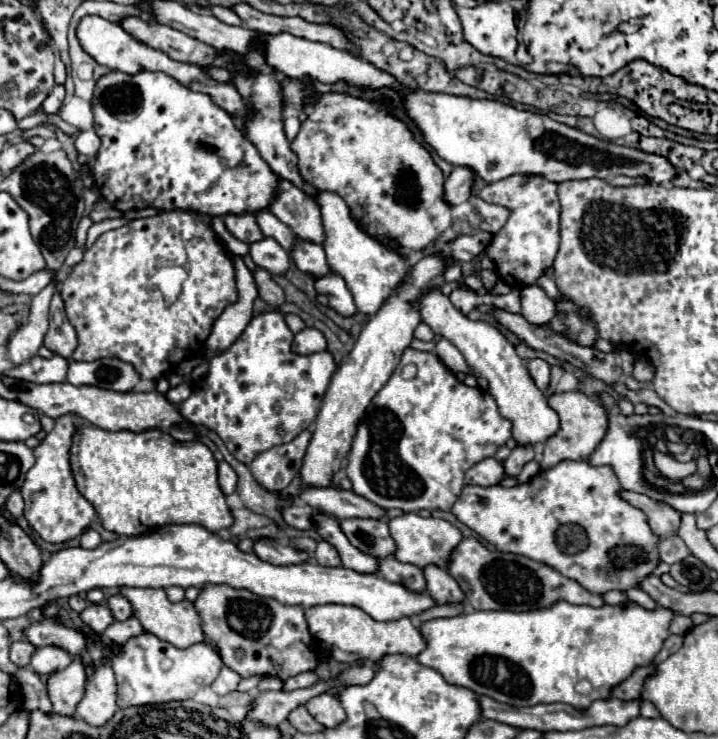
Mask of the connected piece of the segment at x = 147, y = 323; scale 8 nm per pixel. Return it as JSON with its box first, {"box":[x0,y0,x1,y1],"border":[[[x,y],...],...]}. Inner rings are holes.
{"box":[61,210,237,380],"border":[[[167,210],[151,218],[131,220],[129,224],[97,238],[97,242],[85,252],[83,260],[71,270],[71,276],[61,284],[65,314],[79,338],[73,360],[91,362],[99,358],[119,358],[133,364],[141,378],[157,380],[211,336],[215,320],[227,306],[237,302],[233,258],[219,242],[211,220],[211,216],[191,210]],[[163,266],[181,266],[187,272],[181,294],[173,304],[165,304],[159,288],[149,288],[149,278]]]}

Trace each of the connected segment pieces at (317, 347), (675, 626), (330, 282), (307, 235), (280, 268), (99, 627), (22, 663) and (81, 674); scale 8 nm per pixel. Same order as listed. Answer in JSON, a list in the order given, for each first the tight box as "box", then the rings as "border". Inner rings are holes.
[{"box":[295,328,327,354],"border":[[[305,328],[295,334],[295,352],[297,354],[315,354],[327,348],[325,336],[317,328]]]},{"box":[671,614,693,634],"border":[[[677,614],[671,622],[671,634],[687,634],[691,628],[693,628],[693,622],[689,616]]]},{"box":[315,274,357,316],"border":[[[329,274],[325,278],[315,280],[315,288],[319,294],[325,294],[329,298],[329,308],[335,310],[339,316],[353,316],[357,312],[353,296],[345,284],[343,278],[339,278],[339,274]]]},{"box":[269,180,323,244],"border":[[[287,180],[279,182],[279,196],[269,206],[269,212],[275,214],[283,224],[287,224],[297,238],[307,242],[323,244],[323,220],[319,216],[319,206],[311,196],[301,192]]]},{"box":[249,238,291,276],"border":[[[263,238],[259,242],[253,242],[249,248],[249,254],[251,254],[251,260],[259,268],[267,270],[271,276],[283,276],[291,266],[289,254],[271,238]]]},{"box":[81,604,113,634],"border":[[[89,604],[81,614],[81,620],[91,628],[95,630],[97,634],[103,634],[103,630],[107,626],[113,624],[113,616],[111,616],[111,610],[105,606],[105,604]]]},{"box":[11,640,35,668],"border":[[[27,640],[13,642],[11,644],[11,662],[15,662],[19,668],[25,668],[25,666],[29,666],[29,658],[33,652],[35,652],[35,646],[31,642],[27,642]]]},{"box":[47,658,85,716],"border":[[[75,658],[65,670],[55,672],[47,680],[49,698],[53,702],[53,712],[61,716],[75,716],[75,708],[83,698],[83,684],[85,684],[85,668]]]}]

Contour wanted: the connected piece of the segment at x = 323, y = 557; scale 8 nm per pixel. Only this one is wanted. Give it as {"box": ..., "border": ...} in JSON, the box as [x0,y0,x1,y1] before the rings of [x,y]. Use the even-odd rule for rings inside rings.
{"box":[315,540,341,566],"border":[[[321,540],[317,544],[317,548],[315,548],[315,560],[319,564],[323,564],[323,566],[341,566],[337,550],[331,544],[327,544],[325,540]]]}

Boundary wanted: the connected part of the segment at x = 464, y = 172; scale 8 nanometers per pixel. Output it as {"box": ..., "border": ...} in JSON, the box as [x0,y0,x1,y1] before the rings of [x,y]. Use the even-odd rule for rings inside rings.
{"box":[443,168,475,206],"border":[[[455,168],[445,180],[445,196],[443,196],[443,200],[447,200],[449,206],[463,204],[471,194],[473,178],[475,176],[473,176],[473,172],[469,168]]]}

